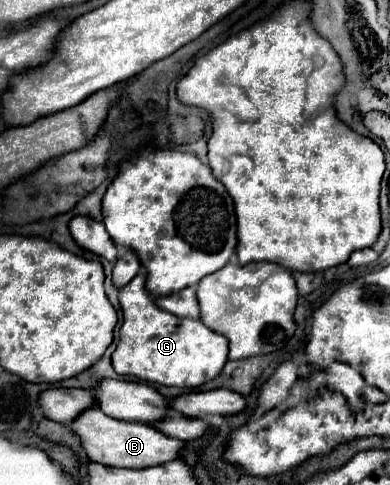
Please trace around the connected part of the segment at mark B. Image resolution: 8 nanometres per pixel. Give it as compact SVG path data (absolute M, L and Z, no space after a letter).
M100 408L86 410L78 422L72 422L70 428L80 436L82 446L92 462L100 462L106 466L116 468L148 468L148 466L160 466L164 462L172 462L180 458L184 442L174 440L166 434L162 434L158 428L150 424L136 424L136 422L124 422L106 416Z

